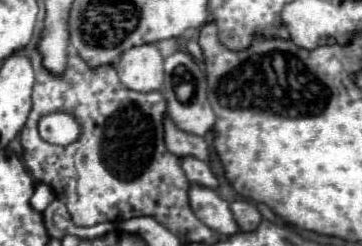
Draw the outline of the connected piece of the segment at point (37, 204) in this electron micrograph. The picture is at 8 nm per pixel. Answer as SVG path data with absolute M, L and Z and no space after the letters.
M37 184L37 188L35 188L29 204L31 204L33 210L43 212L53 200L55 200L55 192L51 192L51 188L47 184Z

